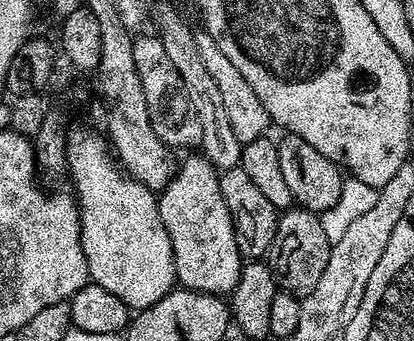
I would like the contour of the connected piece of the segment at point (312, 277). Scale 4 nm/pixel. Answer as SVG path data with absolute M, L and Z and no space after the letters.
M299 206L287 209L276 221L276 233L270 249L270 267L276 276L277 285L294 296L308 296L310 290L318 286L326 271L332 246L330 238L326 238L326 233L322 230L322 222L317 213L307 212Z

